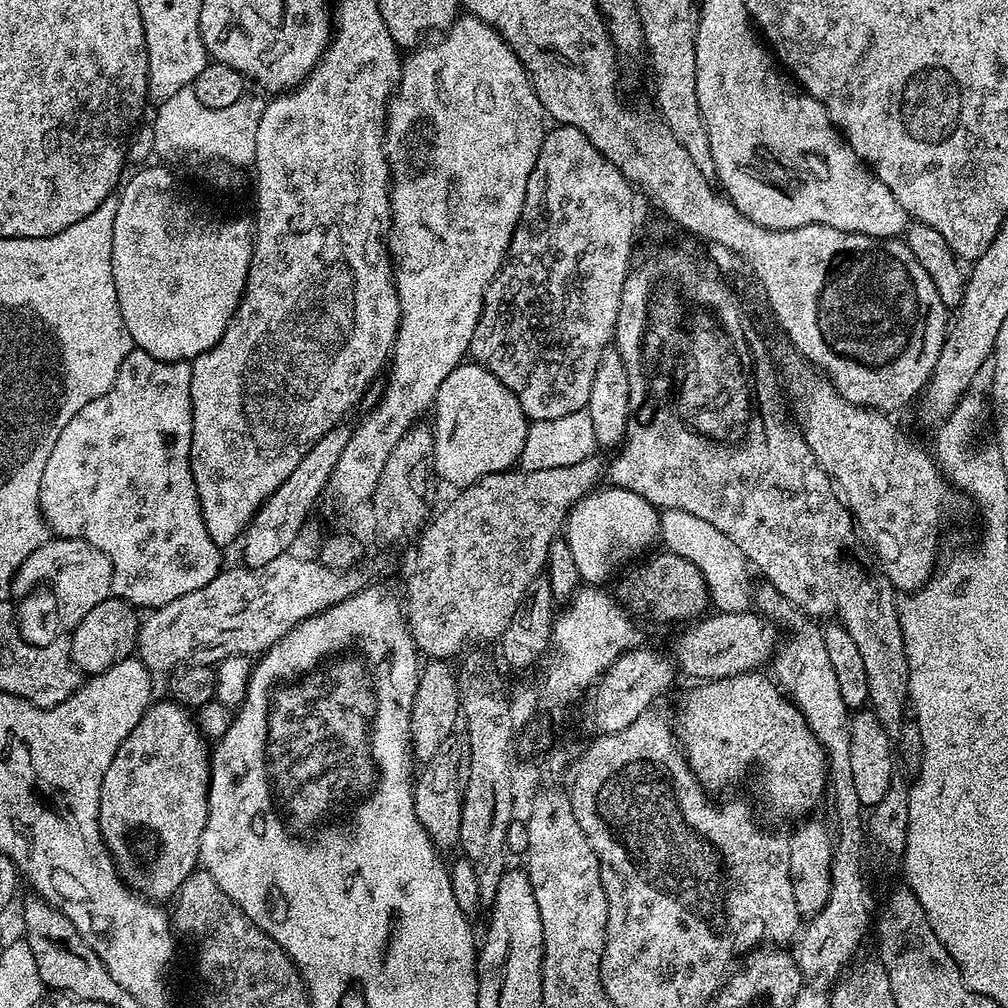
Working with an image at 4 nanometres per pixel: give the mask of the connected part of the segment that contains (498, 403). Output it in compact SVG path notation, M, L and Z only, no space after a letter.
M462 362L450 370L446 382L436 391L435 412L434 462L437 477L443 483L474 484L483 476L509 471L519 461L530 421L516 395L506 390L483 364Z

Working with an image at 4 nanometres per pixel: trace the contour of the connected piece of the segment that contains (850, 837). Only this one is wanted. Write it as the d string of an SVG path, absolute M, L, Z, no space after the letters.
M767 582L761 585L754 592L755 607L767 619L788 627L788 641L785 644L783 641L774 653L774 678L784 695L804 715L828 758L826 796L829 801L832 799L831 823L834 825L830 898L826 898L826 906L822 906L822 910L818 910L818 914L803 925L798 936L800 945L794 948L796 963L805 981L828 986L841 975L845 966L853 963L857 955L855 952L864 940L864 931L870 928L868 904L864 901L868 892L864 889L864 876L860 873L860 863L863 865L866 860L866 820L862 815L862 805L858 802L858 790L854 790L854 774L850 774L852 716L846 702L842 702L842 690L838 690L838 677L834 675L834 666L830 663L824 628L816 625L819 623L813 617L795 608L774 585Z

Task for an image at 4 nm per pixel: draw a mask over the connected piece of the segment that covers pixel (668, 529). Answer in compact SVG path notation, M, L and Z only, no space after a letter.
M680 509L665 511L660 517L659 539L664 539L663 547L667 551L686 558L704 575L708 583L708 595L715 607L722 612L746 612L750 608L750 588L748 592L748 572L750 565L742 550L734 542L715 529L710 522L695 517L694 514Z

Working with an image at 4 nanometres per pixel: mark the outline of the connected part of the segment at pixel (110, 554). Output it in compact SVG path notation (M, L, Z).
M133 350L126 354L122 366L118 370L118 378L114 386L106 394L94 398L94 402L86 402L70 422L58 434L58 442L54 442L54 450L50 450L50 458L46 458L46 470L42 470L42 486L40 487L40 513L44 522L57 537L66 540L85 540L90 546L102 550L106 558L110 558L112 567L112 596L125 600L140 610L161 608L174 598L182 598L182 594L194 594L194 590L202 590L222 570L220 564L221 545L210 538L206 530L206 522L202 518L198 490L194 484L190 470L190 442L192 441L192 399L190 398L191 363L182 360L159 360L148 352Z

